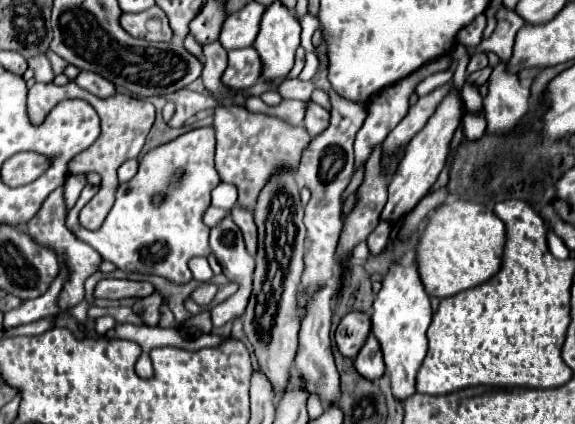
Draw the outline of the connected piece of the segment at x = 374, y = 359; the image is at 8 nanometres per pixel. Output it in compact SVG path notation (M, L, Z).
M370 333L364 347L360 349L360 353L354 359L354 367L356 371L364 377L364 379L372 379L378 381L384 375L384 361L380 355L380 345L376 341L376 337Z

